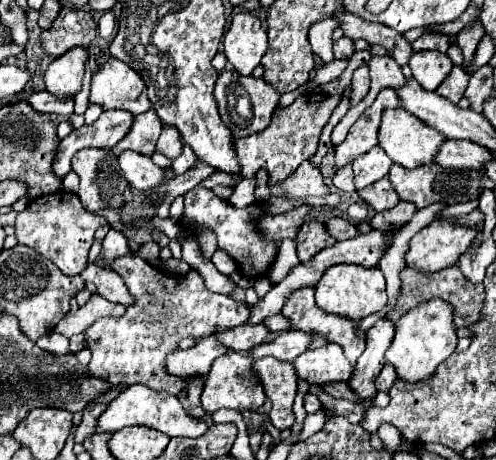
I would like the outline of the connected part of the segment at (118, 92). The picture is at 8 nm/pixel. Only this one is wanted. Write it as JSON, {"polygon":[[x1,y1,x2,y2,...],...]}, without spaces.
{"polygon":[[109,59,91,77,89,103,107,109,123,109,133,115,151,109,147,87,137,71,119,59]]}

